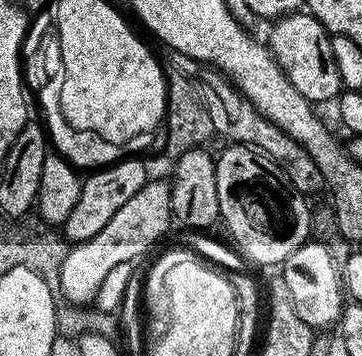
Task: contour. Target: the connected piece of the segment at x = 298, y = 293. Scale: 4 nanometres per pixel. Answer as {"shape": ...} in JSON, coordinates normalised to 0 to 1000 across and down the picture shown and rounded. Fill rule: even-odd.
{"shape":[[[870,669],[848,674],[798,713],[793,730],[776,744],[776,761],[782,761],[776,784],[787,792],[787,803],[798,803],[809,862],[818,865],[820,893],[831,893],[831,904],[843,904],[865,927],[923,924],[948,879],[953,812],[931,730],[925,742],[912,702],[870,674]]]}

